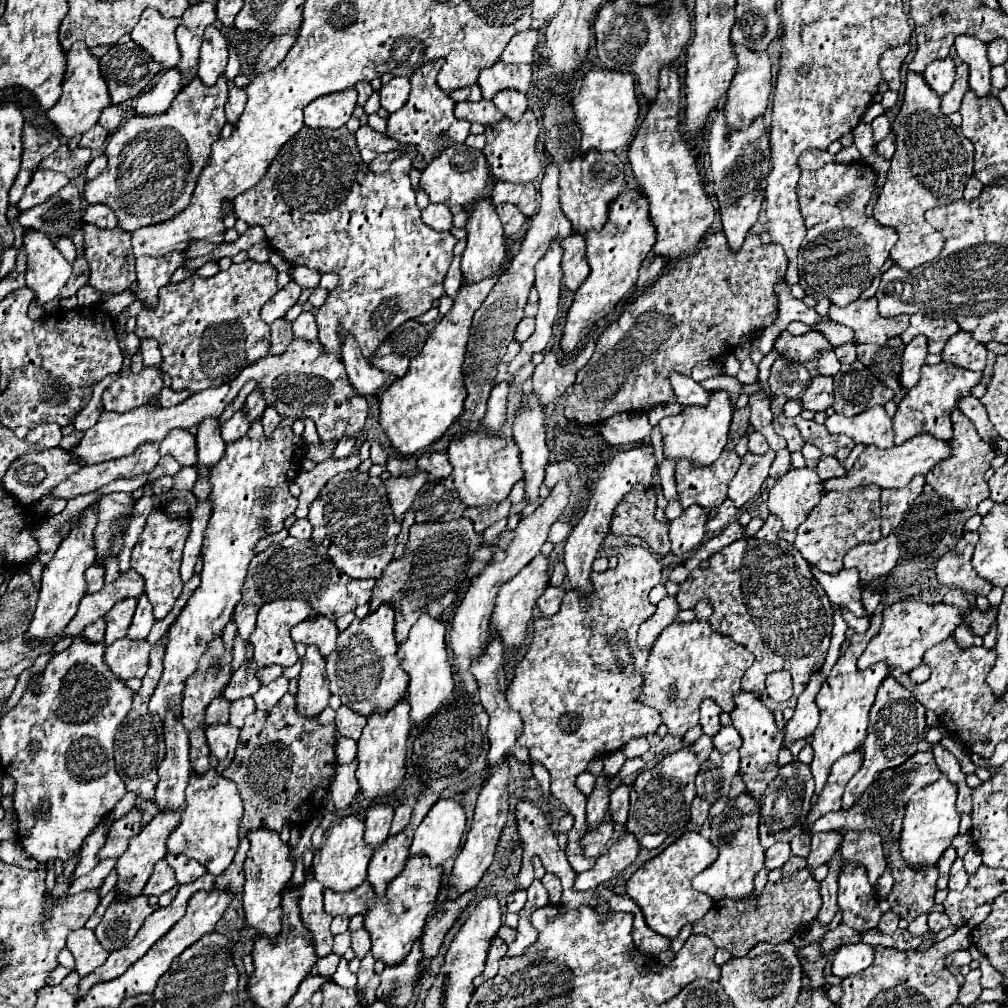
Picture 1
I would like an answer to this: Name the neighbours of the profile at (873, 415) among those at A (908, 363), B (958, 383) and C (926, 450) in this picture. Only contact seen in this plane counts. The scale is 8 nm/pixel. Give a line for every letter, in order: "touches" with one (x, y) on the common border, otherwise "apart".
A: apart
B: touches (893, 431)
C: touches (879, 446)

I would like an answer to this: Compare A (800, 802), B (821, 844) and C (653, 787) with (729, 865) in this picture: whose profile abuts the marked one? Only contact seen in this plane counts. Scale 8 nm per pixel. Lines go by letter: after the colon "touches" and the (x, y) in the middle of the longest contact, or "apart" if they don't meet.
A: touches (757, 827)
B: apart
C: apart

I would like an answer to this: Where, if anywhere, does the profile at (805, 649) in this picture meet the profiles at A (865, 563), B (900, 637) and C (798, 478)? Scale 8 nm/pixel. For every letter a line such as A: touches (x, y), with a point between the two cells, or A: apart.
A: apart
B: apart
C: touches (778, 517)

